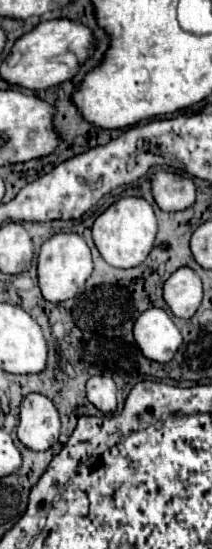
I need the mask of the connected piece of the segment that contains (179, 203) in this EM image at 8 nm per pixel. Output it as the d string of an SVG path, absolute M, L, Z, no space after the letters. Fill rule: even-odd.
M156 172L152 178L152 196L160 210L178 212L194 204L196 186L182 174Z

